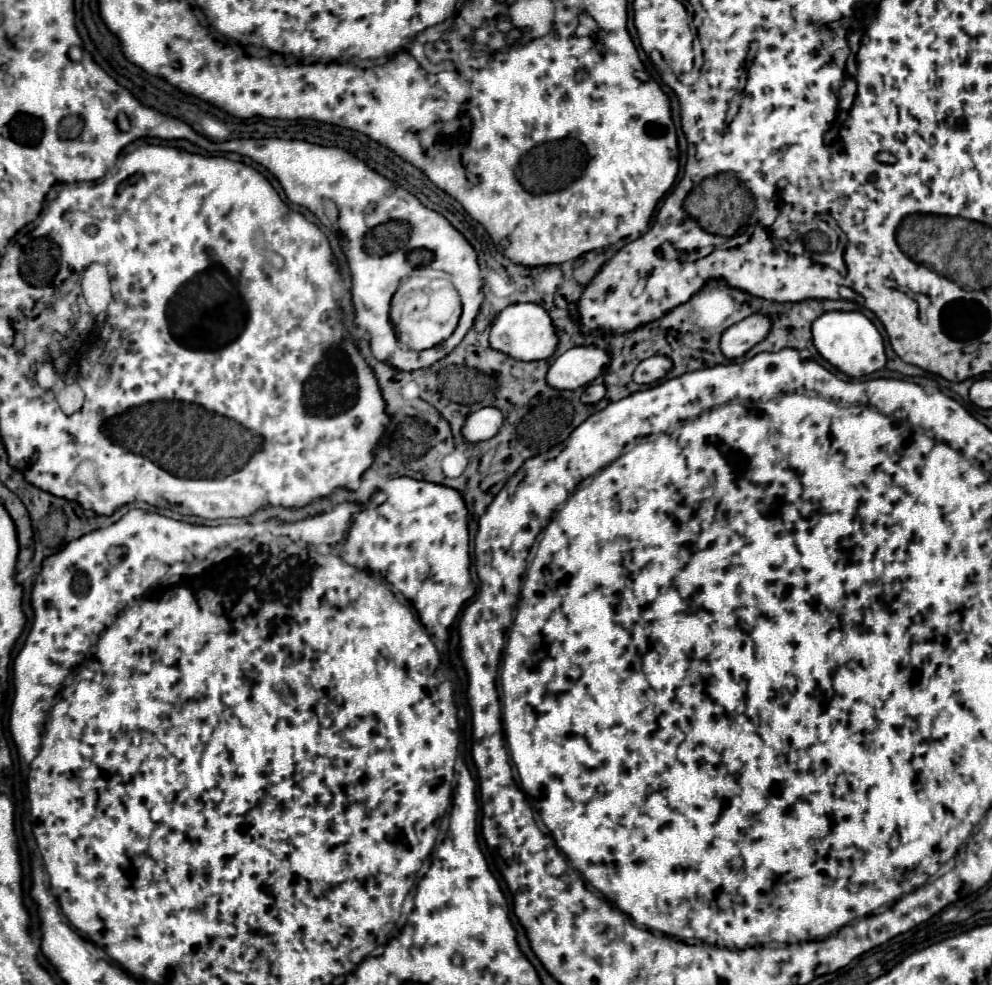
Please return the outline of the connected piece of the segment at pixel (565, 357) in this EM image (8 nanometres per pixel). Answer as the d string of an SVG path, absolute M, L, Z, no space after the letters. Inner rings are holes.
M594 344L576 346L556 358L546 380L558 390L576 390L604 374L610 362L612 354L604 352L604 348L596 348Z

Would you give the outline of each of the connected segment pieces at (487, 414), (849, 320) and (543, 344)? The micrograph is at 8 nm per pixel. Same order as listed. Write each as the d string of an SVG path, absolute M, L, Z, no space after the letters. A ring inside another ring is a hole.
M482 408L468 416L464 424L464 438L468 442L482 442L496 436L502 428L504 414L498 408Z
M824 312L812 322L812 338L818 354L846 376L860 378L886 364L884 340L862 312Z
M530 302L512 304L504 308L496 316L490 332L490 346L516 360L548 360L556 352L558 342L560 342L560 336L548 312L544 312L540 304L530 304Z

